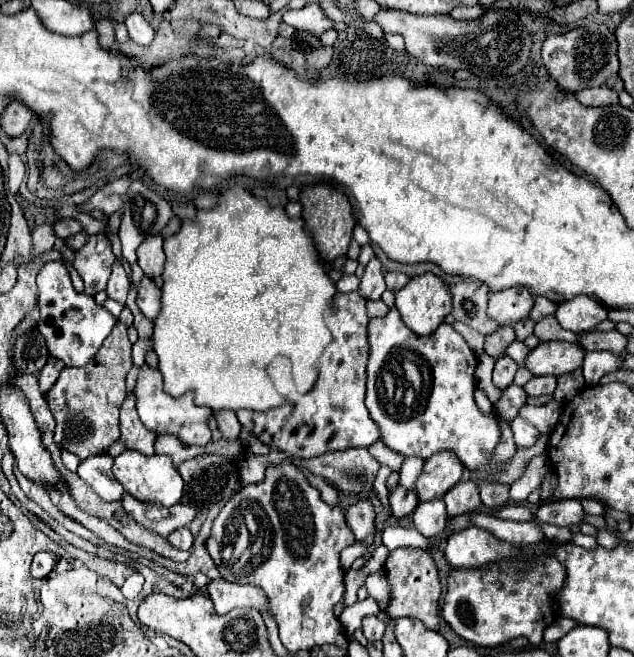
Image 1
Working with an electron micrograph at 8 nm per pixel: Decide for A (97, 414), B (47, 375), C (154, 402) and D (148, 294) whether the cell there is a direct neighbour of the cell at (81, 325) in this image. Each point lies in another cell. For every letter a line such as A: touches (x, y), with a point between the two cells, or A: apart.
A: touches (95, 352)
B: touches (59, 359)
C: apart
D: apart

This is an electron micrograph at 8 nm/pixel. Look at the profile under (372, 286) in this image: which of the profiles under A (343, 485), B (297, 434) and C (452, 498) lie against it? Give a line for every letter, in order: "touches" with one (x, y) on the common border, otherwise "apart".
A: apart
B: touches (361, 295)
C: apart

